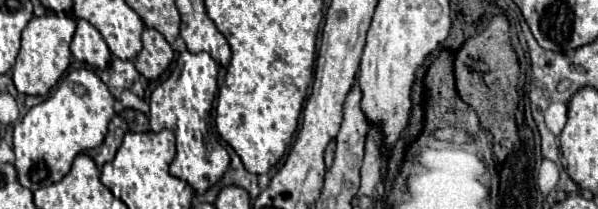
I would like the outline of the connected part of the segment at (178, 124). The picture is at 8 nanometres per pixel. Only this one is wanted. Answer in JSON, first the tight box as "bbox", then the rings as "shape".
{"bbox":[149,51,229,193],"shape":[[[181,51],[171,75],[153,89],[149,97],[151,113],[149,123],[153,131],[171,129],[177,139],[177,155],[169,167],[171,175],[187,181],[197,193],[205,193],[229,167],[227,151],[215,151],[209,143],[207,119],[213,111],[213,101],[217,95],[217,63],[205,51],[189,53]]]}

